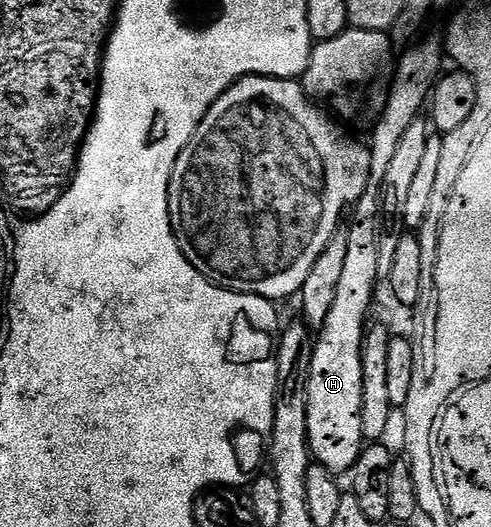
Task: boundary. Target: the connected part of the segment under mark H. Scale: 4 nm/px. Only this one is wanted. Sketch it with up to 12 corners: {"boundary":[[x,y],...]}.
{"boundary":[[438,41],[395,61],[372,132],[334,306],[308,379],[315,463],[351,473],[362,346],[381,275],[379,184],[445,67]]}

